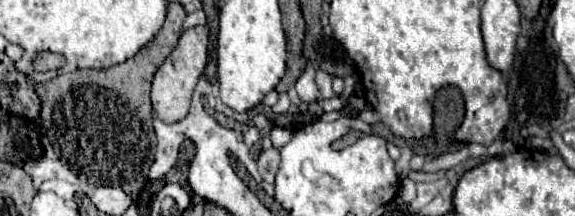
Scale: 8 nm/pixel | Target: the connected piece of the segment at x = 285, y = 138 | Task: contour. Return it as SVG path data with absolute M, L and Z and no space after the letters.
M274 125L274 127L270 127L270 135L272 135L274 147L279 150L292 139L294 130Z

